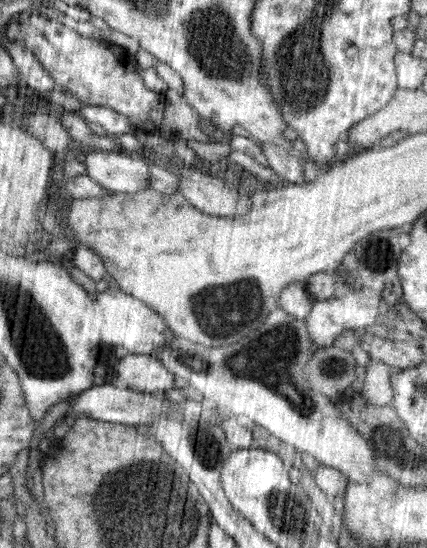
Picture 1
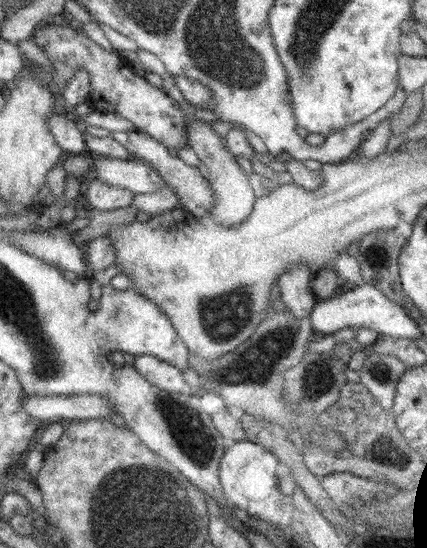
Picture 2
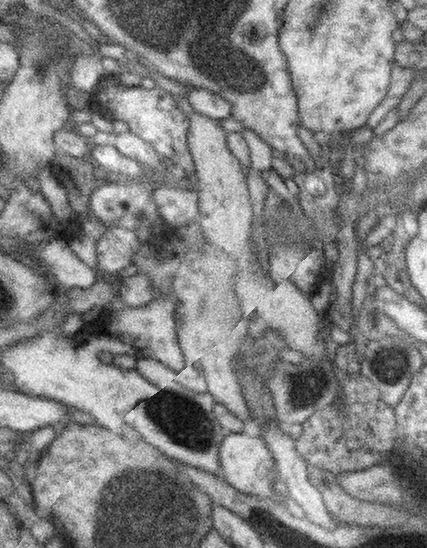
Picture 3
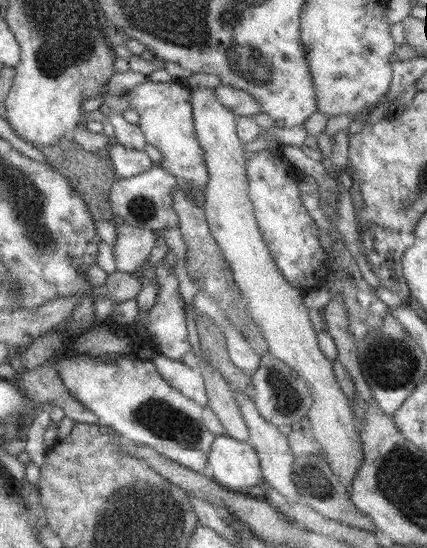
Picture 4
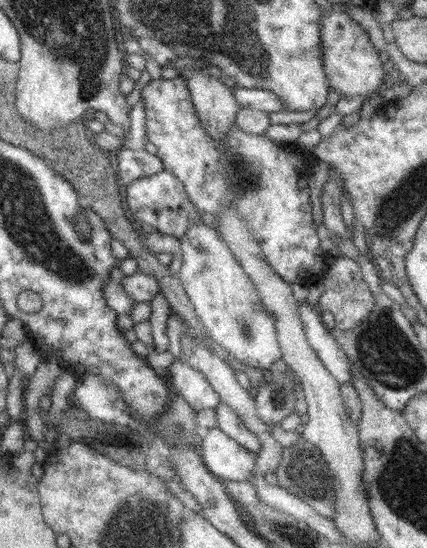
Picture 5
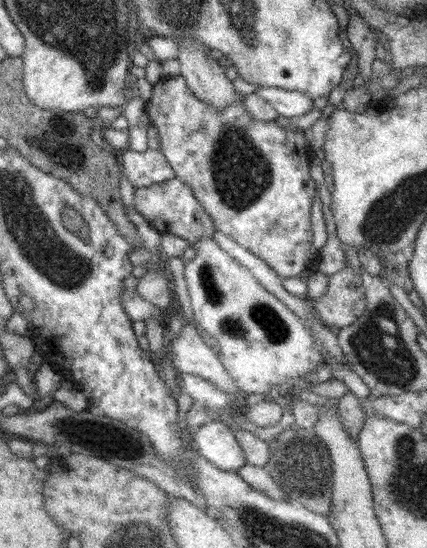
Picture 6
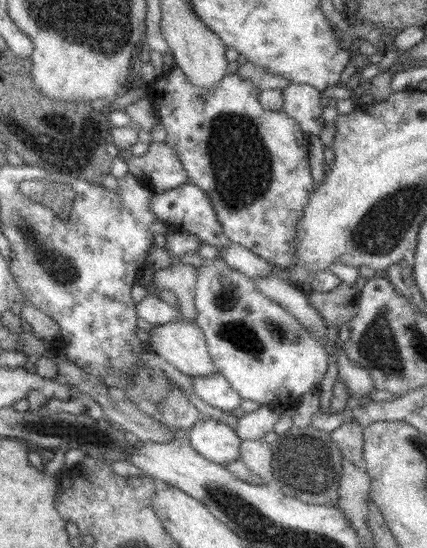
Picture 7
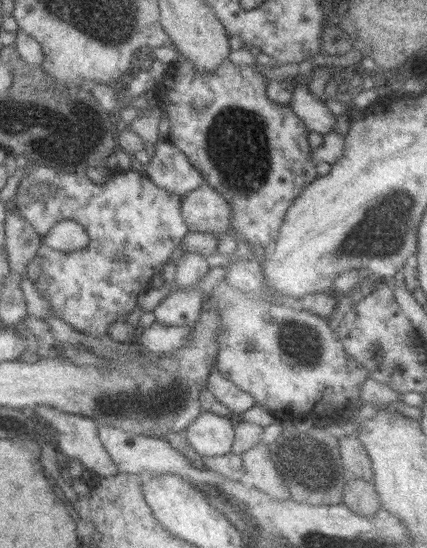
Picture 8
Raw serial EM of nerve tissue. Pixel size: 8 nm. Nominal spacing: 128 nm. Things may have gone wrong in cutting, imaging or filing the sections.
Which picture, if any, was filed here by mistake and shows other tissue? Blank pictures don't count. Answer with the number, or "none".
none

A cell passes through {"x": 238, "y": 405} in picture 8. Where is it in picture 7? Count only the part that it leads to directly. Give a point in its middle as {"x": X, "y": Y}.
{"x": 214, "y": 390}

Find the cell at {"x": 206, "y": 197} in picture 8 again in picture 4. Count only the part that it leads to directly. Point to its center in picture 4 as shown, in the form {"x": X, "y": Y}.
{"x": 145, "y": 201}

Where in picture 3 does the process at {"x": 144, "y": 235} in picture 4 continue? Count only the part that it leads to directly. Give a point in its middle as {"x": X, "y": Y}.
{"x": 113, "y": 251}

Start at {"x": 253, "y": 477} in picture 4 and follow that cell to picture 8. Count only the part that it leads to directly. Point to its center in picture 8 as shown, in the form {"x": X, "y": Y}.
{"x": 211, "y": 436}

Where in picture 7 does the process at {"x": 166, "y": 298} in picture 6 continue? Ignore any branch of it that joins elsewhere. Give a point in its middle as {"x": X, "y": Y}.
{"x": 179, "y": 278}

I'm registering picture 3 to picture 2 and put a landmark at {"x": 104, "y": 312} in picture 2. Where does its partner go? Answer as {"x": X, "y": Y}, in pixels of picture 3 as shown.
{"x": 98, "y": 318}

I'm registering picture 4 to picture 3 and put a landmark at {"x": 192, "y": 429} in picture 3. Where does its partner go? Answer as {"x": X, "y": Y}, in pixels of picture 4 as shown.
{"x": 186, "y": 435}

